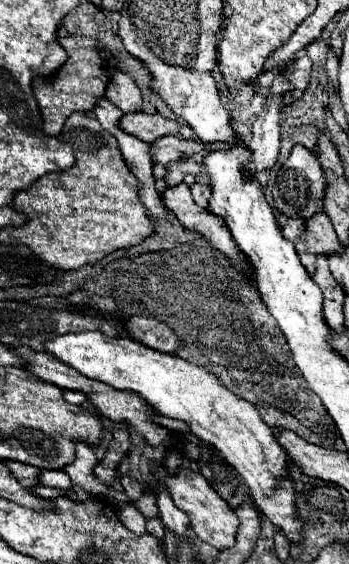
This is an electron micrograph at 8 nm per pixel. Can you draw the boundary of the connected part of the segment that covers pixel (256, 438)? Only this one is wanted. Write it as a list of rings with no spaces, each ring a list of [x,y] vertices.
[[[99,330],[61,334],[43,346],[47,354],[53,354],[81,374],[113,388],[135,392],[153,406],[155,412],[185,420],[201,442],[217,448],[241,474],[257,508],[279,526],[291,542],[301,538],[301,522],[295,516],[295,488],[287,474],[285,450],[275,442],[273,430],[261,420],[257,408],[227,390],[211,370],[195,366],[177,354],[151,350],[131,338],[111,338]]]

